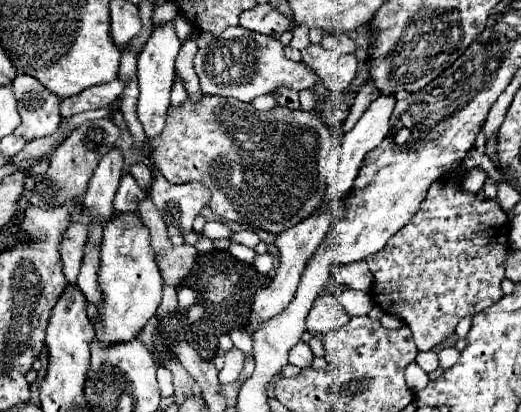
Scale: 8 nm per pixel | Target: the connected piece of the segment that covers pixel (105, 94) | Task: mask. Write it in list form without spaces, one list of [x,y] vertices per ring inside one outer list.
[[[110,81],[104,85],[96,85],[90,89],[84,89],[80,95],[62,99],[60,105],[60,115],[62,117],[72,117],[76,113],[82,111],[90,111],[90,109],[100,109],[100,107],[108,107],[124,89],[122,81]]]

